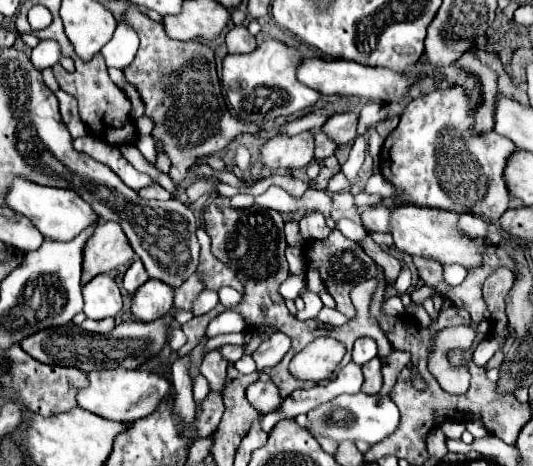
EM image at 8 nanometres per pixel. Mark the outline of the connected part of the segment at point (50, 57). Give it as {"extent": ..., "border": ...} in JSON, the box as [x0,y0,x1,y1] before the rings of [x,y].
{"extent":[31,40,75,71],"border":[[[41,40],[33,50],[31,50],[31,62],[43,70],[43,68],[51,68],[55,64],[60,63],[67,71],[75,70],[74,62],[71,58],[61,55],[61,48],[57,46],[57,42],[53,40]]]}

